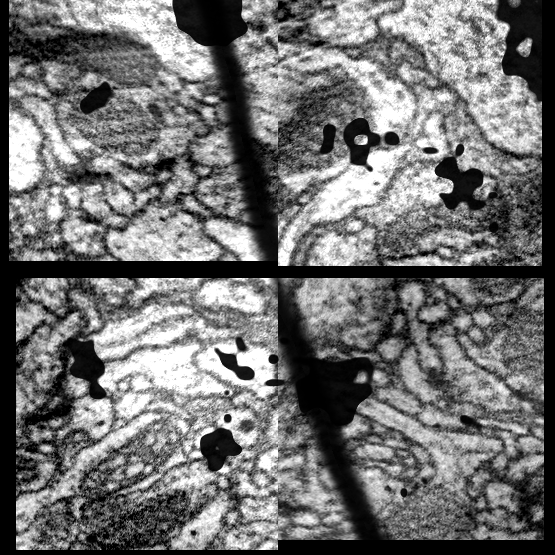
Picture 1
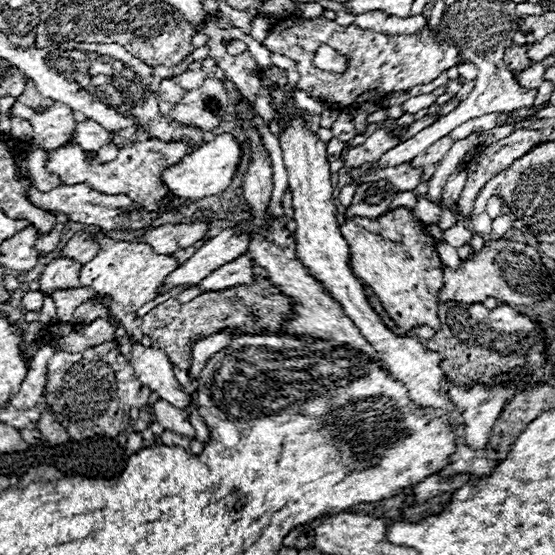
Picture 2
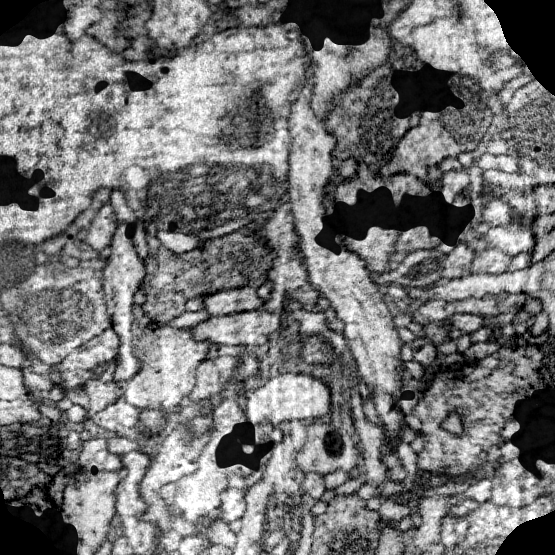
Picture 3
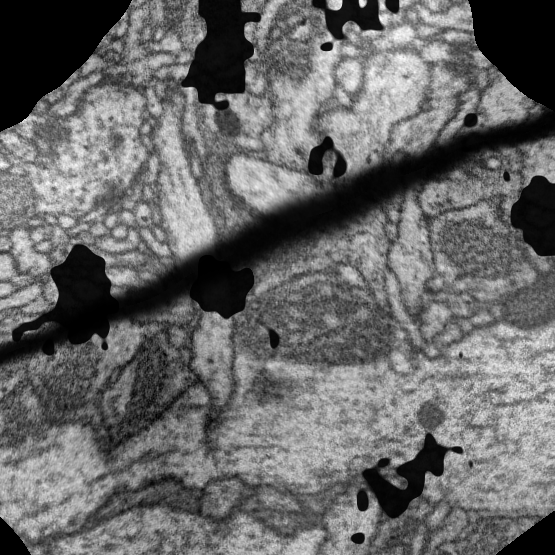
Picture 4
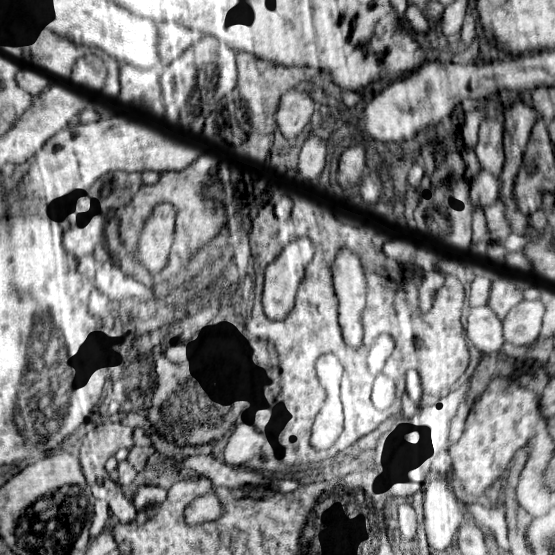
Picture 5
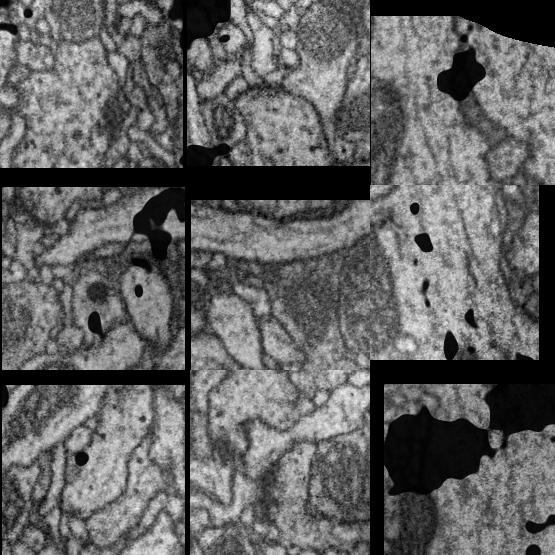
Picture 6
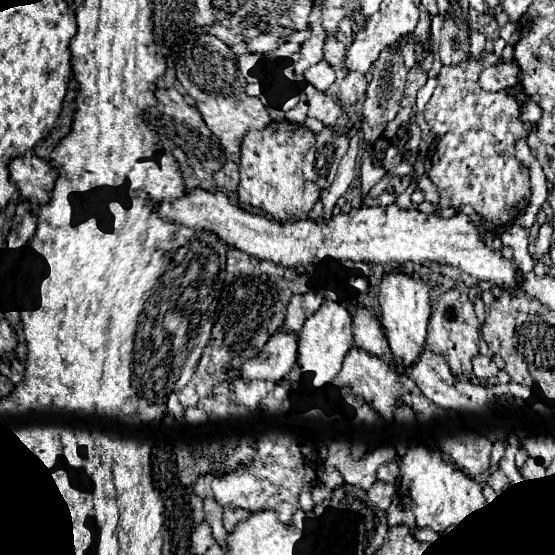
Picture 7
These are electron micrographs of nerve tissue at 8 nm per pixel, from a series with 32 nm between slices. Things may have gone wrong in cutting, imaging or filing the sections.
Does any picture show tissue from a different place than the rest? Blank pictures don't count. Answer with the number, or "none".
5

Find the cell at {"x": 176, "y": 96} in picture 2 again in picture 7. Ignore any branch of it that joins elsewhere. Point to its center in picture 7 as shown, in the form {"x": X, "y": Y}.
{"x": 483, "y": 368}

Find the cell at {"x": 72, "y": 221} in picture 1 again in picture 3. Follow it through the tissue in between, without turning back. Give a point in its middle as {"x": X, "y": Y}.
{"x": 120, "y": 417}

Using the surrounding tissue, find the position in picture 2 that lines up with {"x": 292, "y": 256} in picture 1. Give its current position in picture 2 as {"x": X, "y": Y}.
{"x": 367, "y": 310}

